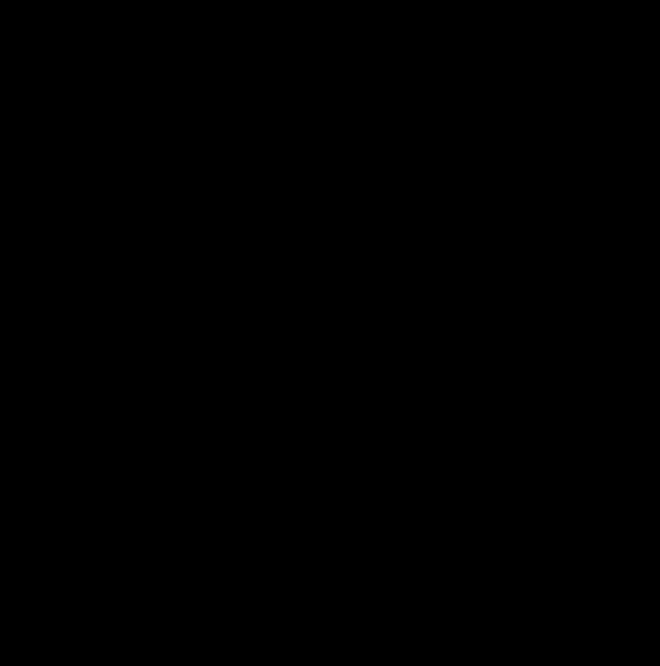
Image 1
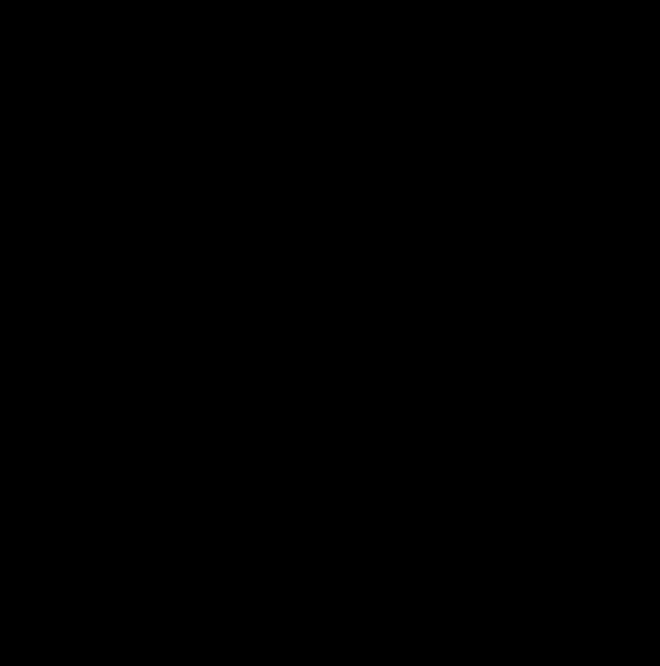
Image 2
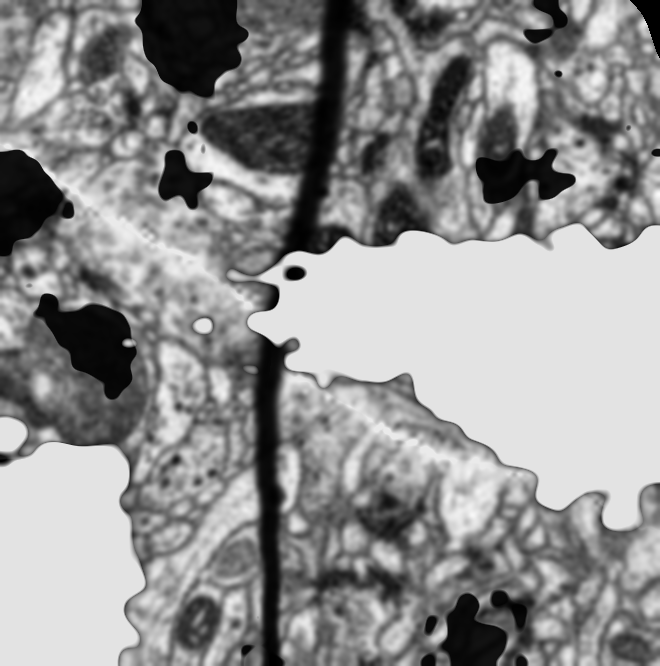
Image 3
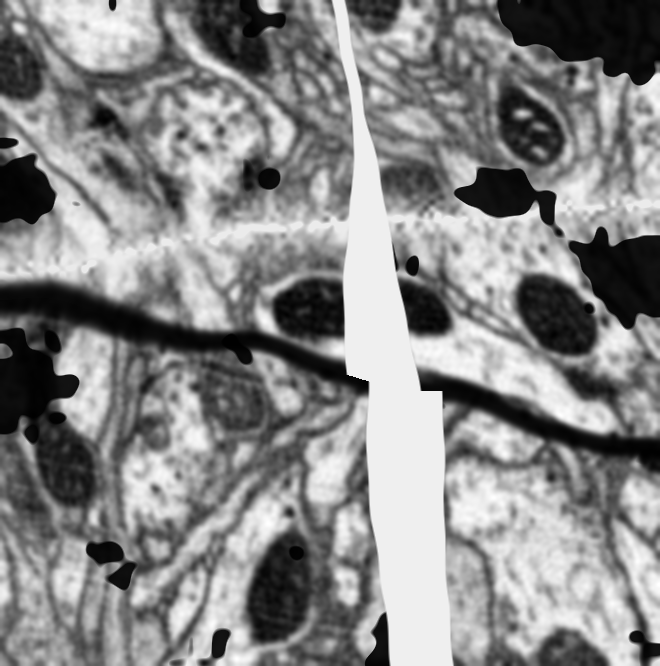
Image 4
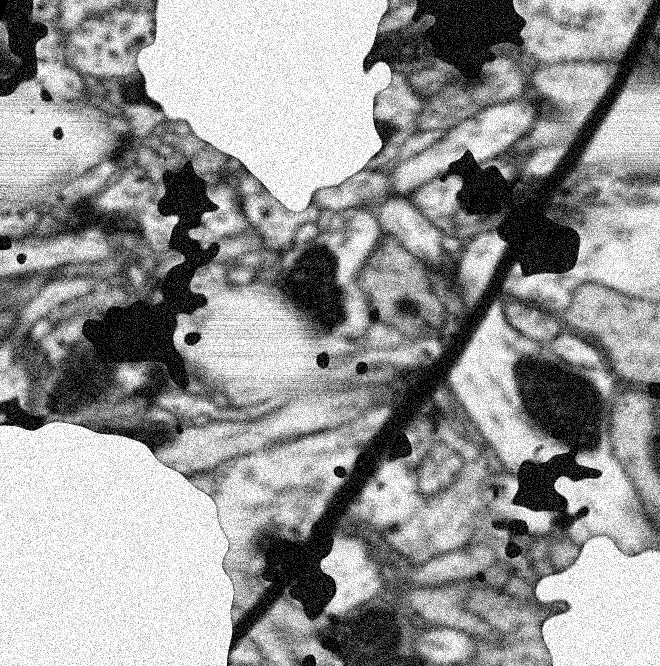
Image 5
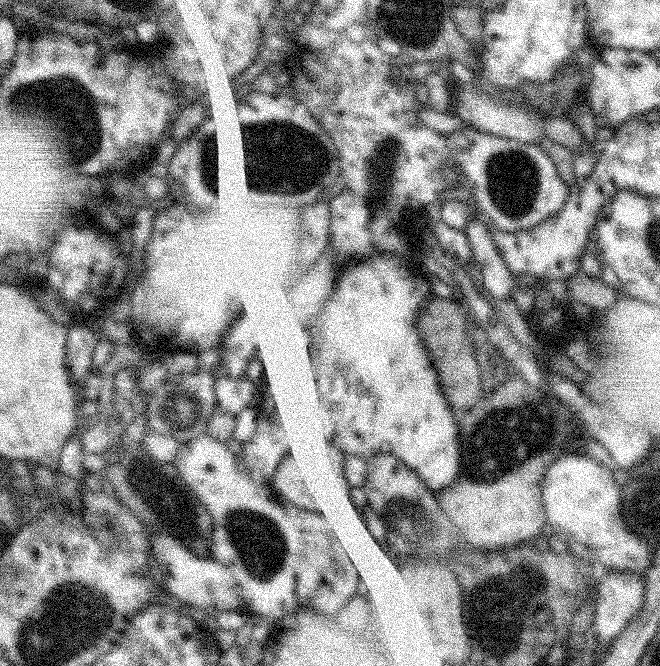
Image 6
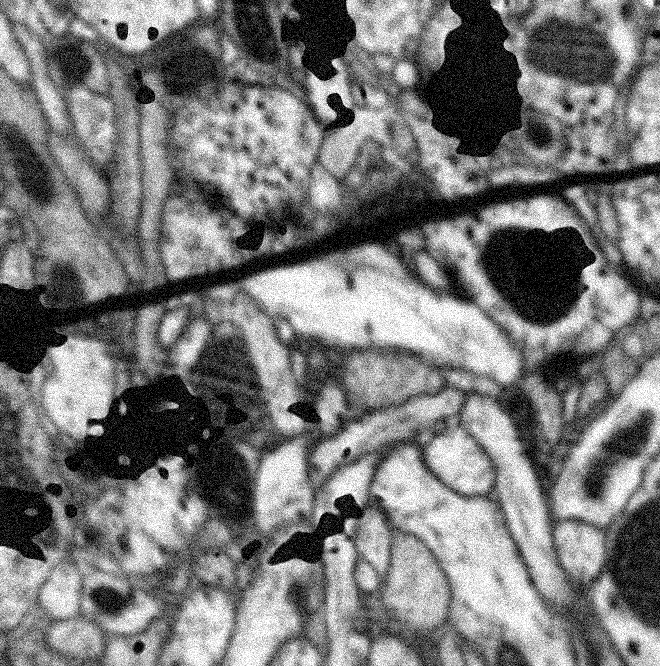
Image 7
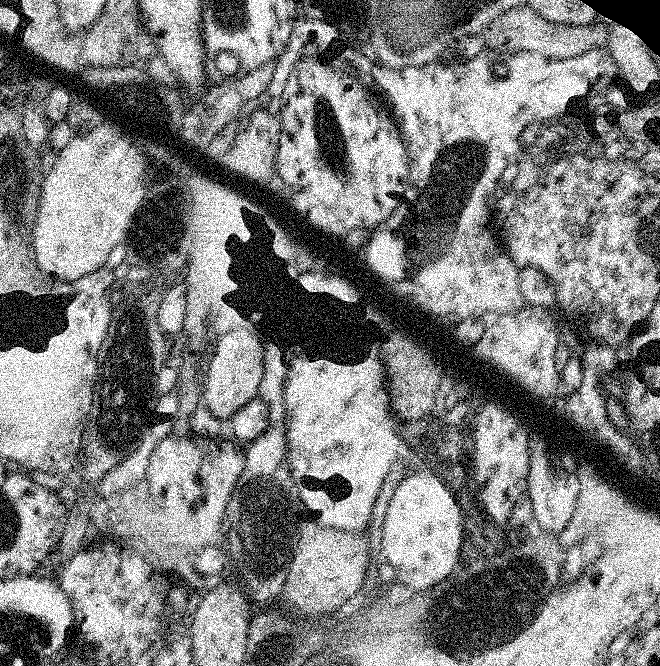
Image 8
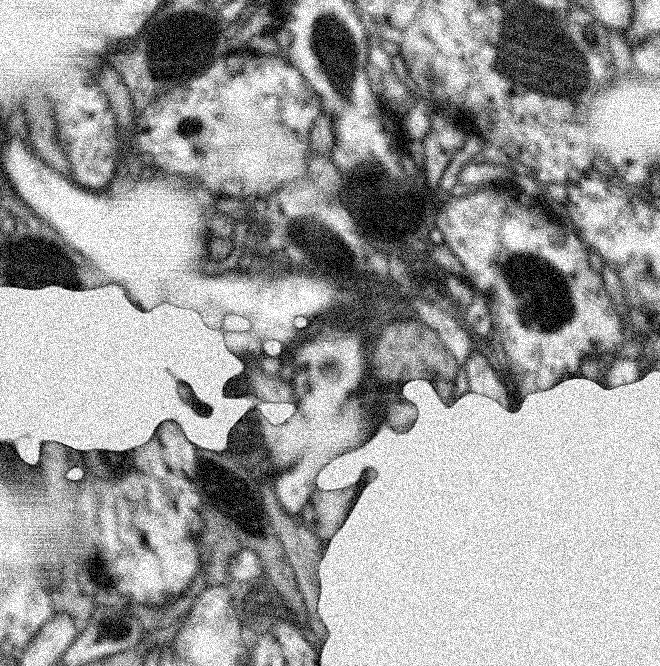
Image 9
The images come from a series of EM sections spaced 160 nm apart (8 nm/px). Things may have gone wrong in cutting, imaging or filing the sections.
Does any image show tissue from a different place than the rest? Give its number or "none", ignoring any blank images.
3

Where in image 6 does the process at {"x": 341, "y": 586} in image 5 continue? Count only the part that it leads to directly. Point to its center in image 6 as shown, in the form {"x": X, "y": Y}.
{"x": 16, "y": 393}

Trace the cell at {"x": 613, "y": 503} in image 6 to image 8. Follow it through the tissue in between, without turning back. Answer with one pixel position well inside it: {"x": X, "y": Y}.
{"x": 424, "y": 529}

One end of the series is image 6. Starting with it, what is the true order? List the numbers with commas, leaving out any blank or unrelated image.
6, 8, 9, 7, 4, 5

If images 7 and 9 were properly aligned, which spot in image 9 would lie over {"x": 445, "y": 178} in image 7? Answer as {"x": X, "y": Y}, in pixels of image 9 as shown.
{"x": 445, "y": 147}

